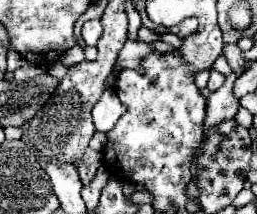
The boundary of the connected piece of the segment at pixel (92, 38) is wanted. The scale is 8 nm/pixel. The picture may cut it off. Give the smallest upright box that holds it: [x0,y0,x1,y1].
[82,19,102,47]

